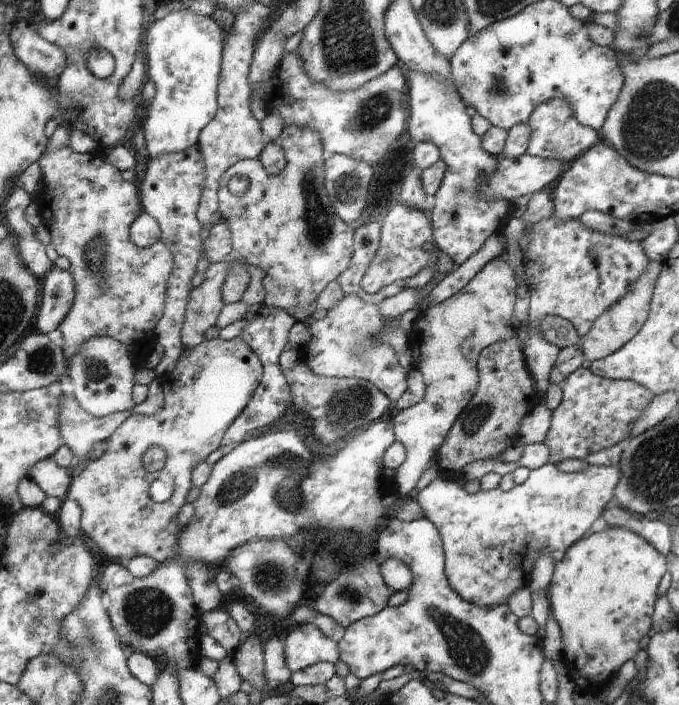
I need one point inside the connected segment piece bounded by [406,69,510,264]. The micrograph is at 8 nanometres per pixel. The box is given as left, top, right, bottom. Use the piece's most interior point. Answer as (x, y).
(461, 221)

